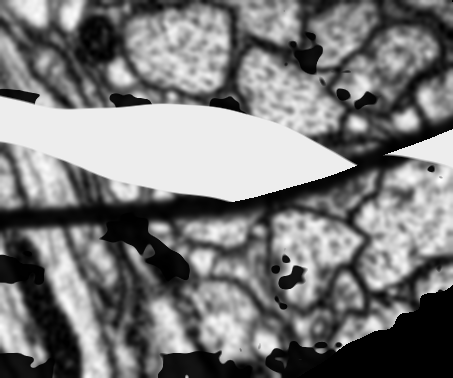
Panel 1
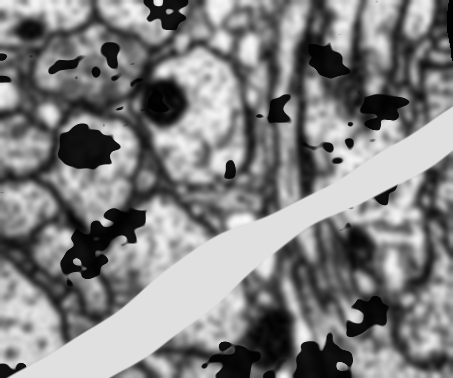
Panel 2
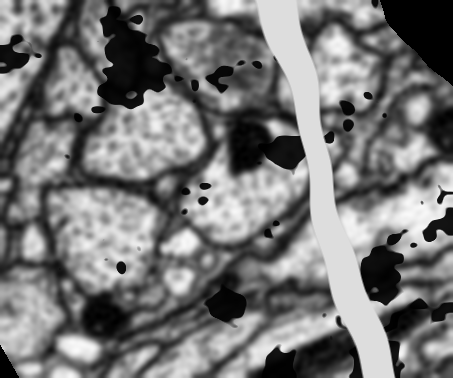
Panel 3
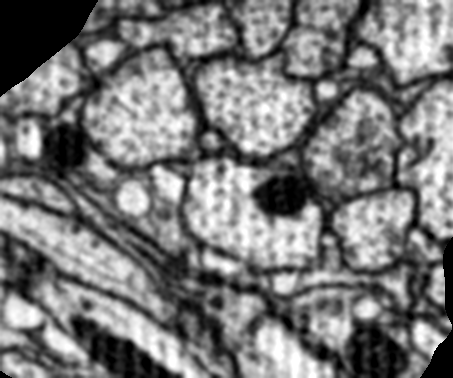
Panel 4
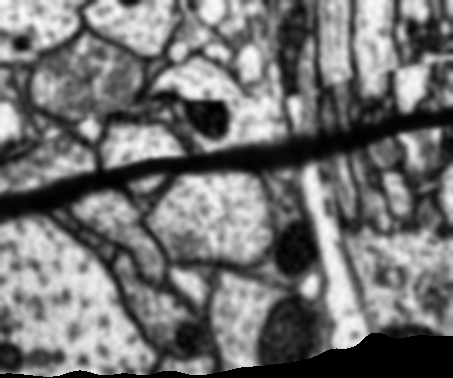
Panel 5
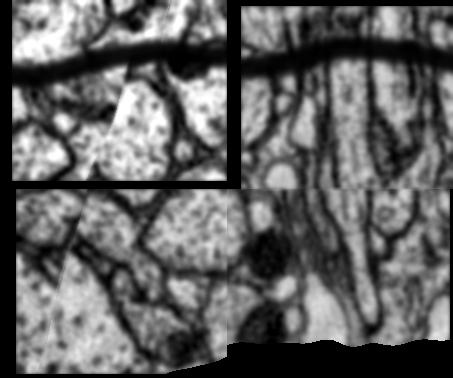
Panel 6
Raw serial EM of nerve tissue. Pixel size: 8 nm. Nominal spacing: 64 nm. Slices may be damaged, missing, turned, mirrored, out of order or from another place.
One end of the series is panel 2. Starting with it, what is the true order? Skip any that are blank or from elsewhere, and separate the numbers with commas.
2, 5, 6, 1, 4, 3

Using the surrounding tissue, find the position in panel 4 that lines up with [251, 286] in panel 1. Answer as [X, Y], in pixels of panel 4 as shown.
[336, 281]

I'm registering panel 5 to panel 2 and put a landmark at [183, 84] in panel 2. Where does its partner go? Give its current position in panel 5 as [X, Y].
[187, 93]

